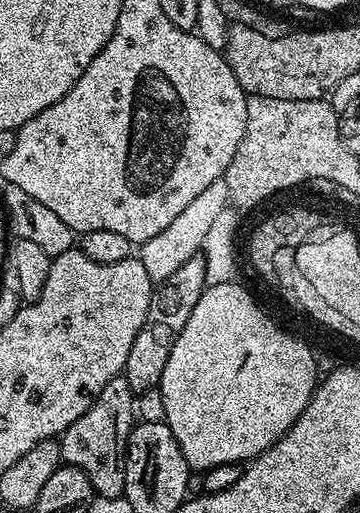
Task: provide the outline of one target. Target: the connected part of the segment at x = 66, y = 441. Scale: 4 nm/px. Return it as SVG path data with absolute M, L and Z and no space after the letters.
M121 375L109 379L109 383L101 387L101 395L95 397L89 409L58 438L59 450L63 456L62 464L85 471L98 496L122 497L125 487L127 437L134 424L135 399L129 383Z

